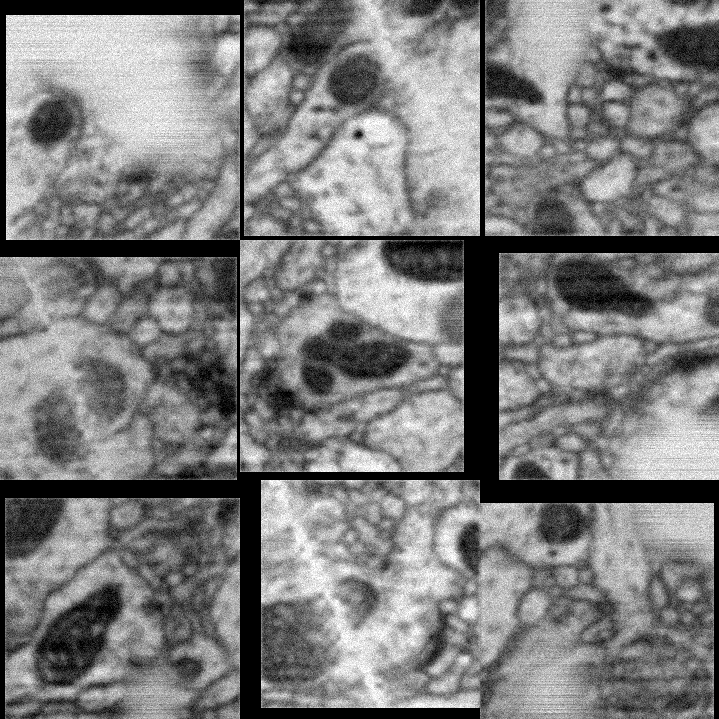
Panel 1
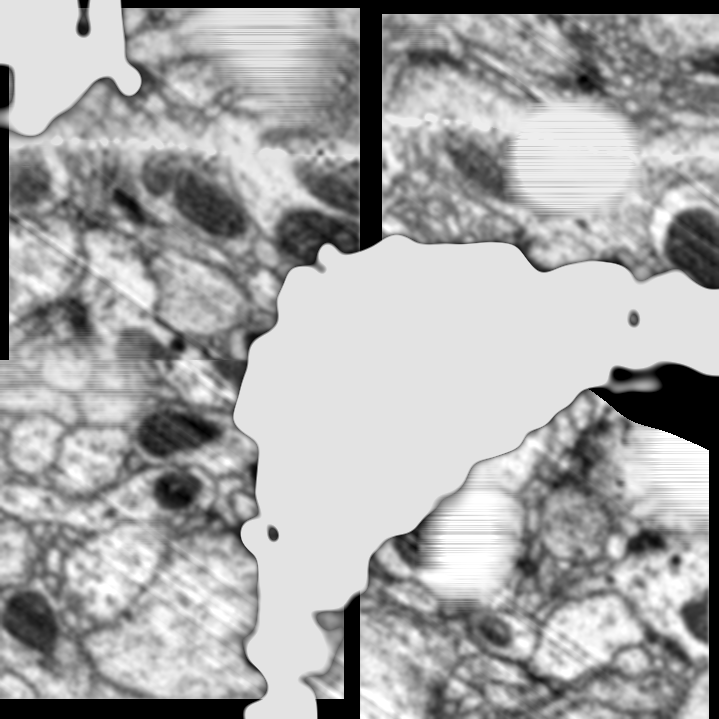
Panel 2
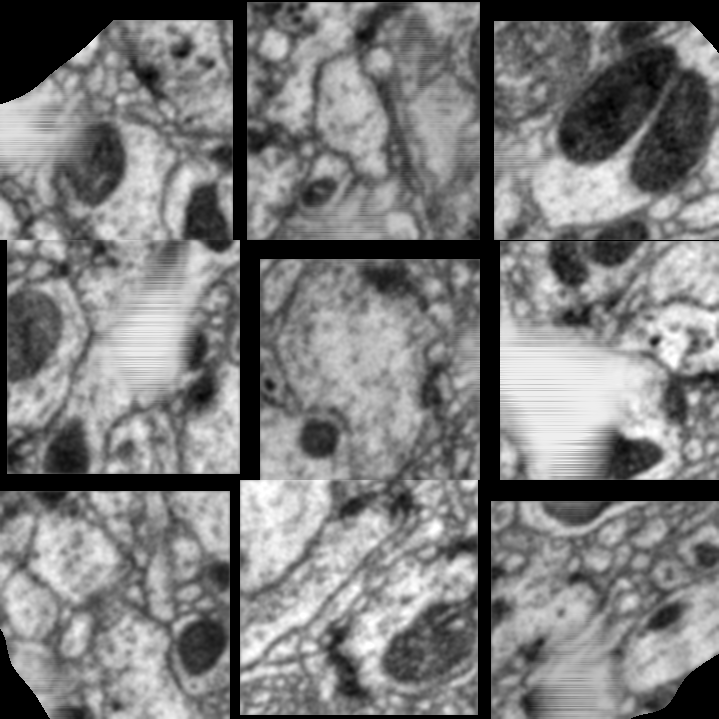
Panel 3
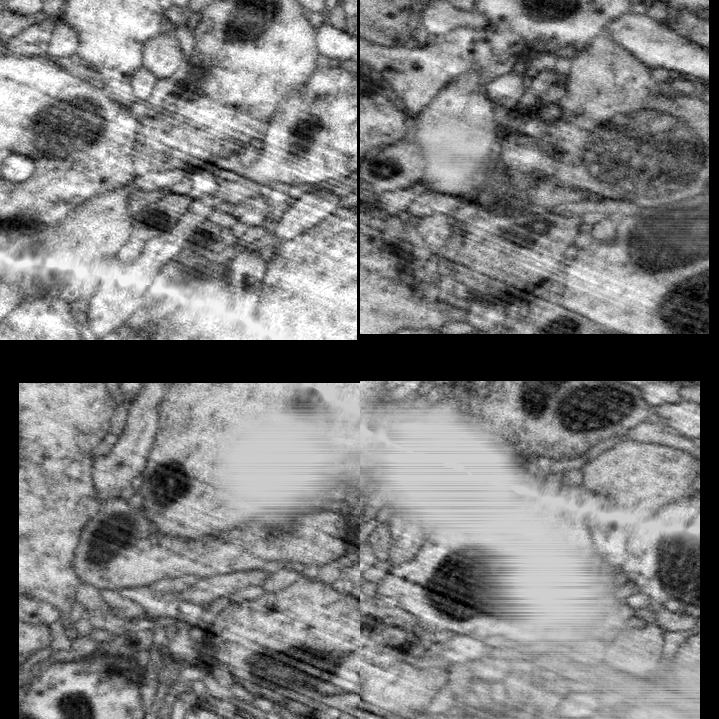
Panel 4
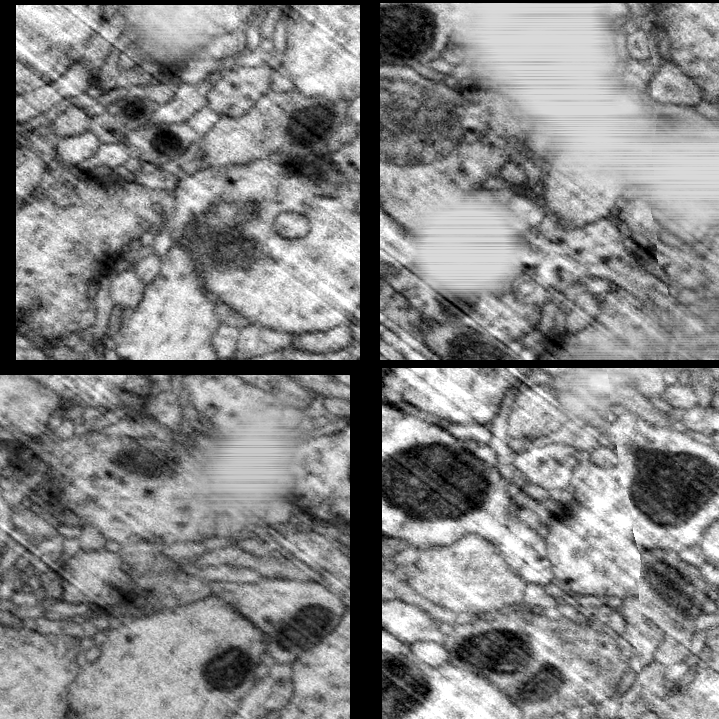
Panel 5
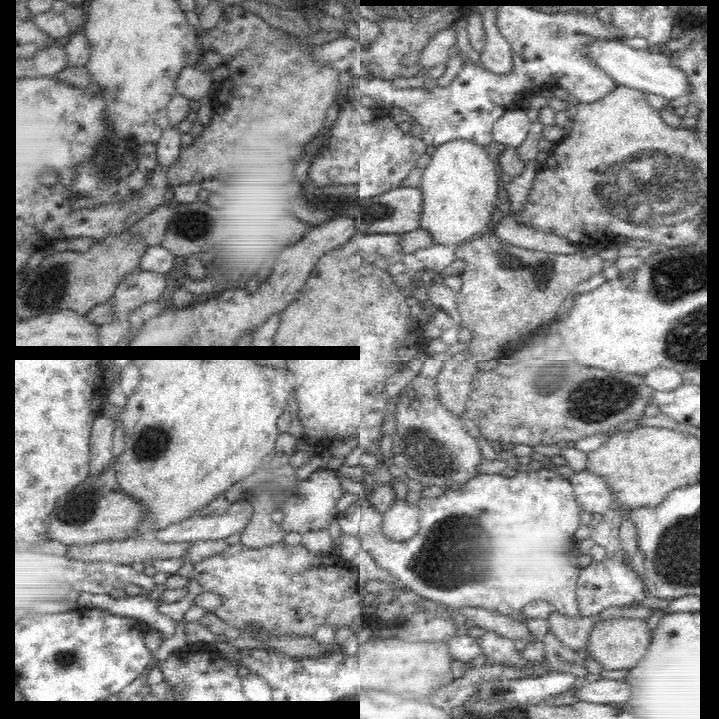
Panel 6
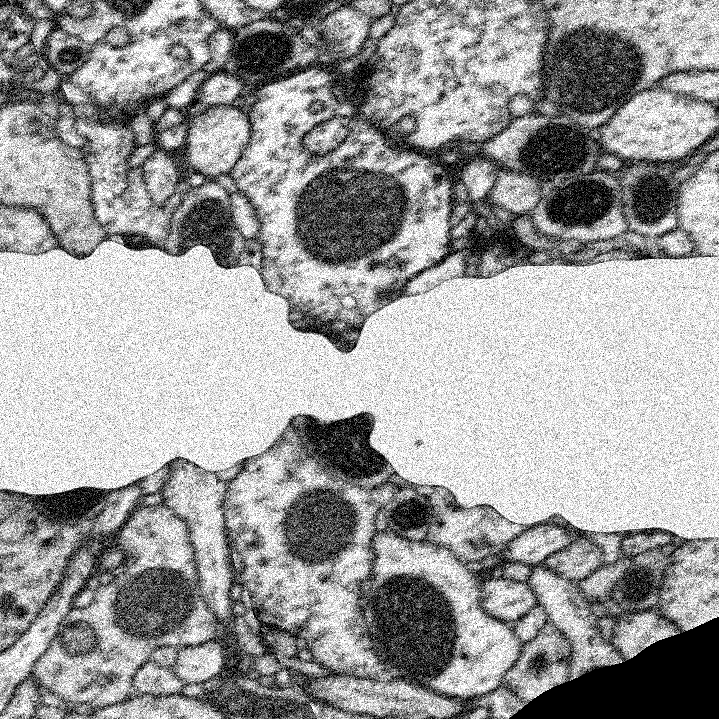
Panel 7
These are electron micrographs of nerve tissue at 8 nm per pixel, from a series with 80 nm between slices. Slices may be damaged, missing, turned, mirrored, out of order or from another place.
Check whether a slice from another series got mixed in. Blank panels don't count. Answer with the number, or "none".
7

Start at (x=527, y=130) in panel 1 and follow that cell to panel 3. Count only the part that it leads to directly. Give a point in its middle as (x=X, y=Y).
(x=655, y=532)

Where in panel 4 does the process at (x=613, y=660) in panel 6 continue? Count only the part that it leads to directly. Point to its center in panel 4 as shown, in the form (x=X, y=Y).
(x=637, y=652)

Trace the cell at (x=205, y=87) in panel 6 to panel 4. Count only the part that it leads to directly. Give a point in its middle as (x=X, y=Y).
(x=163, y=55)

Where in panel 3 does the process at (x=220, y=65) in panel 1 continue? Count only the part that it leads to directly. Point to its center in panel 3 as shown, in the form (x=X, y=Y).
(x=401, y=226)

